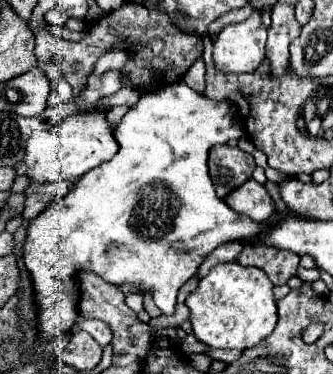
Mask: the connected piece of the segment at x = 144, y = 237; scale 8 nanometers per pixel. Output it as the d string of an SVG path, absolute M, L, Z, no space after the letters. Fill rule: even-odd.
M184 81L168 85L156 93L142 93L138 103L114 129L118 153L94 171L82 175L66 197L58 199L28 223L22 255L34 285L38 339L54 341L72 331L78 319L78 281L84 271L96 273L112 285L134 285L140 295L152 295L160 311L170 315L176 307L178 289L196 275L208 253L222 243L250 241L264 235L280 217L270 217L264 223L242 217L214 193L208 175L210 147L228 143L242 135L244 129L240 121L236 121L236 109L232 103L198 95Z

